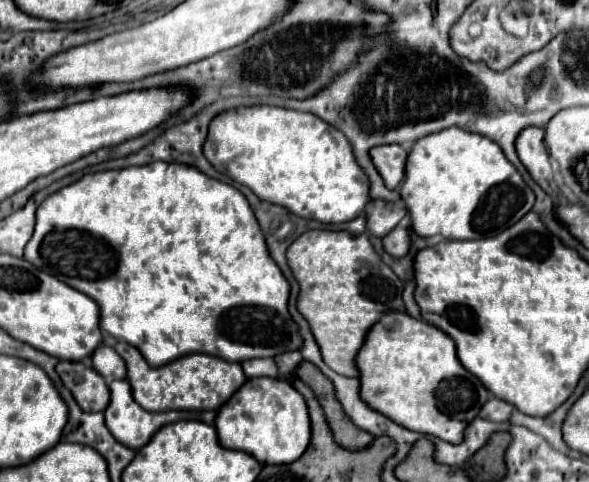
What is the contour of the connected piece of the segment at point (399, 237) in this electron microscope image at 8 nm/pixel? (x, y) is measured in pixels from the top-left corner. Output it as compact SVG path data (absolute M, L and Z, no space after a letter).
M401 224L397 228L393 228L389 234L383 236L383 248L385 252L389 252L393 258L401 258L407 254L409 250L409 234L407 228L403 228Z

